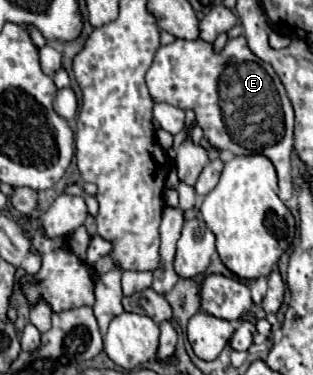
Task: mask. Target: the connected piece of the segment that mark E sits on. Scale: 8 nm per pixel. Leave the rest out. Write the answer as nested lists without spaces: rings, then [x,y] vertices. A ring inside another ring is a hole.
[[[243,36],[229,38],[221,52],[215,52],[213,44],[207,44],[203,40],[181,40],[177,38],[173,44],[161,46],[153,58],[153,64],[149,66],[145,74],[145,82],[149,88],[149,94],[153,102],[167,102],[171,106],[177,106],[181,110],[193,110],[197,124],[203,128],[205,138],[209,144],[217,150],[229,150],[235,156],[247,156],[253,152],[259,152],[267,156],[279,178],[279,198],[285,202],[293,194],[293,182],[291,182],[291,152],[293,152],[293,106],[285,94],[285,88],[275,74],[273,66],[259,60],[247,46],[247,40]]]

